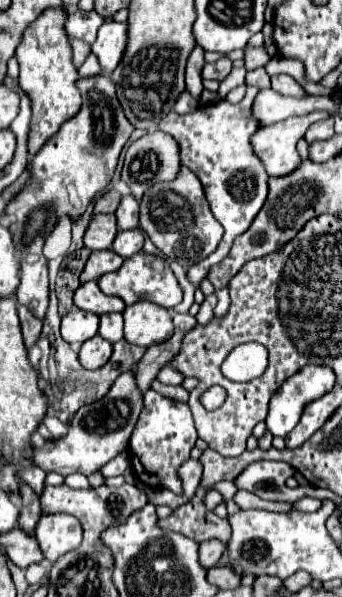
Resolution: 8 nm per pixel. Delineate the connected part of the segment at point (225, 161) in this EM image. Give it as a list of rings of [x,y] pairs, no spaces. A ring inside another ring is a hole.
[[[250,86],[246,98],[240,104],[220,100],[212,106],[200,106],[188,114],[176,114],[172,110],[160,120],[160,130],[178,142],[182,164],[188,166],[202,182],[210,210],[224,228],[224,236],[218,248],[208,258],[204,258],[204,262],[198,262],[188,270],[188,278],[194,286],[198,286],[200,280],[208,274],[210,266],[218,264],[230,252],[234,238],[248,230],[268,194],[268,174],[250,148],[250,136],[258,128],[250,114],[250,106],[256,94],[258,88]]]

